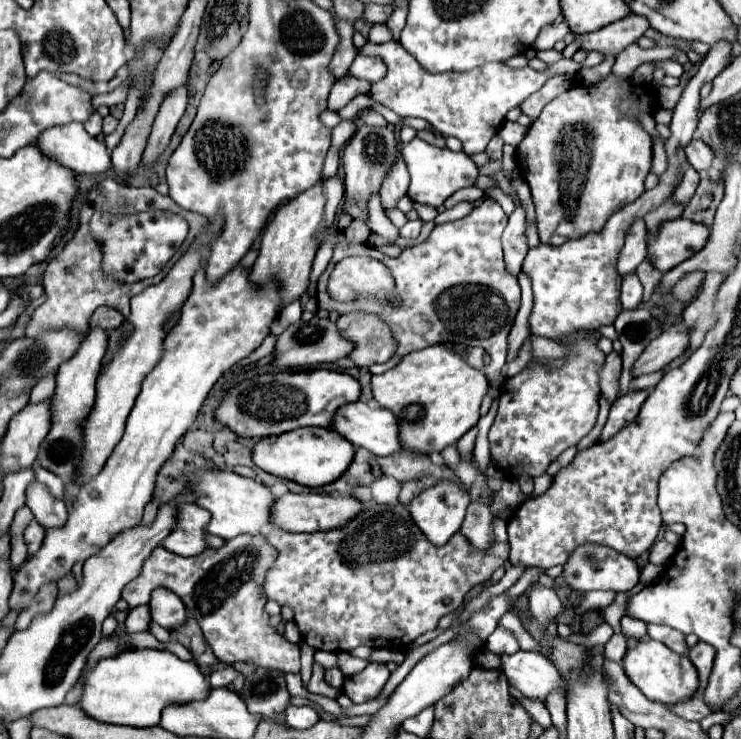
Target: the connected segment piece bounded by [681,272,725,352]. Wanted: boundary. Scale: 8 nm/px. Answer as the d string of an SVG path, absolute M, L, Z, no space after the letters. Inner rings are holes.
M709 272L705 282L703 282L703 288L701 288L699 296L691 304L687 304L687 308L683 310L681 322L689 330L689 346L687 346L687 350L691 350L691 352L701 346L703 334L715 322L715 312L713 312L715 288L719 288L719 284L723 282L723 276L725 274Z

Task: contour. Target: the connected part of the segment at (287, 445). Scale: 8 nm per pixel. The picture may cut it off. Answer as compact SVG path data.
M297 428L287 434L269 436L257 442L253 460L269 474L295 480L303 486L317 488L335 482L353 462L355 446L331 428Z

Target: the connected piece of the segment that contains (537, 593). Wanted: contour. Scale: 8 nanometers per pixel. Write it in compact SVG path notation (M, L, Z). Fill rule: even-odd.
M533 582L529 586L529 602L531 602L531 614L541 624L547 624L549 620L555 620L563 610L555 590L547 588L547 586L541 586L539 582Z

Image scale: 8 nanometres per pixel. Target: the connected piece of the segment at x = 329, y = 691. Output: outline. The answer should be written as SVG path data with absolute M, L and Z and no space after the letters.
M315 662L315 664L313 664L313 676L311 676L309 684L307 684L307 690L311 690L313 694L323 694L323 696L327 696L327 698L337 698L337 696L341 694L341 690L331 688L331 686L323 680L323 672L325 672L325 668Z

